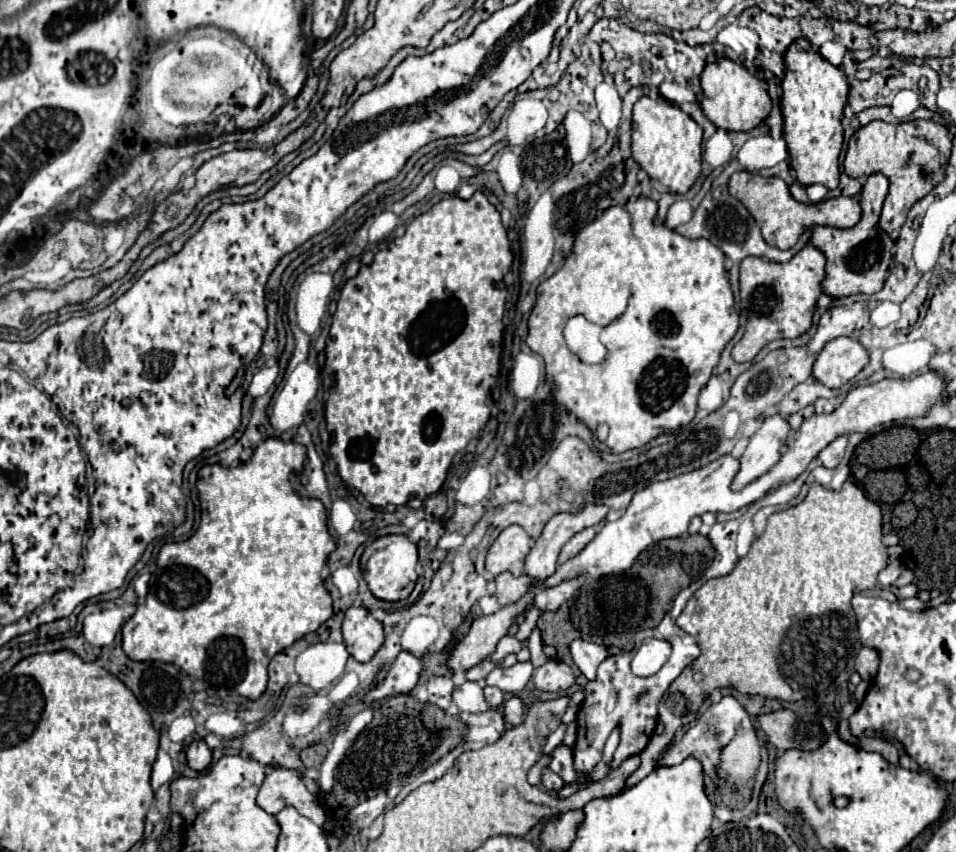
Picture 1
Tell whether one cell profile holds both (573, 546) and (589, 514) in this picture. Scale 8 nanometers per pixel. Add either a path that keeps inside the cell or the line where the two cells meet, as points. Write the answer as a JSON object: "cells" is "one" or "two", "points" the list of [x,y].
{"cells":"two","points":[[558,561],[562,547],[576,533],[580,533],[580,531],[588,527],[605,521]]}

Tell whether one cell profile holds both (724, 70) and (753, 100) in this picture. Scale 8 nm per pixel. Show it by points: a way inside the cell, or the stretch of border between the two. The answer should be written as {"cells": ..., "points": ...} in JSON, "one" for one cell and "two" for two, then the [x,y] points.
{"cells":"one","points":[[738,86]]}

